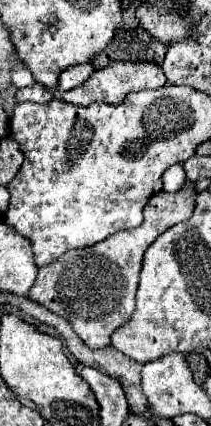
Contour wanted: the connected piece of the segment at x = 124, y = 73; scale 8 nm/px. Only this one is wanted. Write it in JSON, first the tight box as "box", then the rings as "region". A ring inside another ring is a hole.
{"box":[61,61,167,107],"region":[[[111,61],[107,67],[97,69],[87,83],[67,91],[61,95],[63,101],[73,103],[73,105],[81,105],[87,107],[91,103],[109,103],[109,105],[117,105],[123,103],[123,99],[133,93],[133,91],[143,91],[143,89],[159,89],[167,83],[163,69],[153,63],[153,61]]]}

